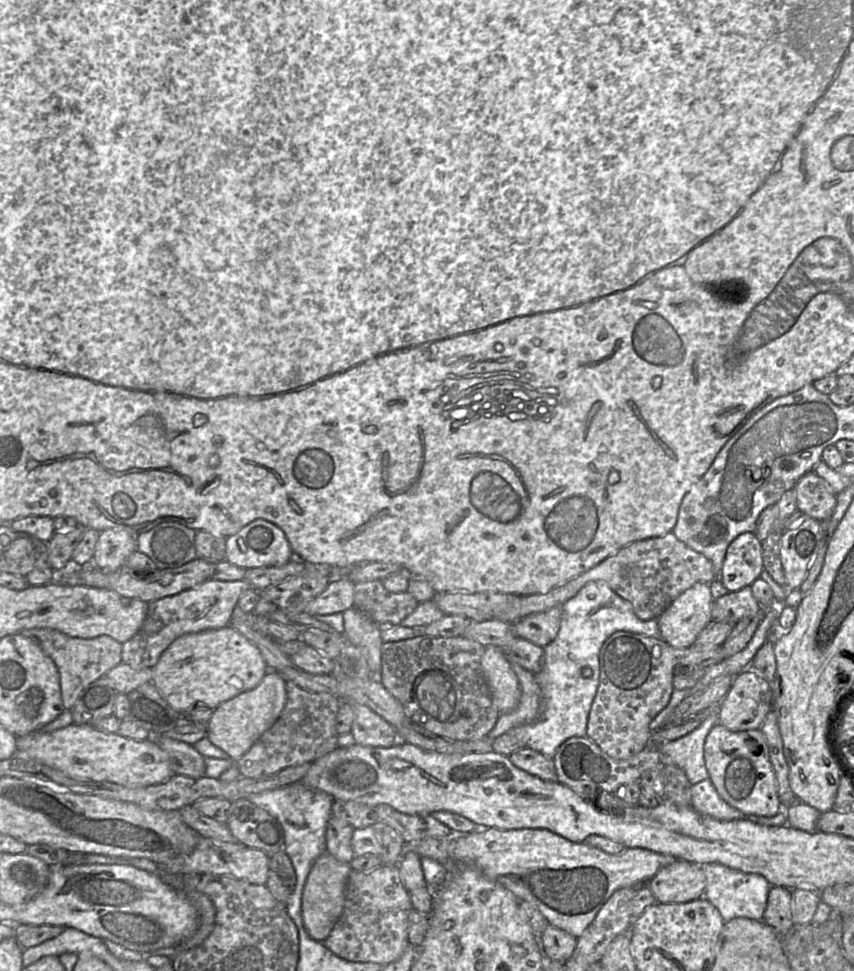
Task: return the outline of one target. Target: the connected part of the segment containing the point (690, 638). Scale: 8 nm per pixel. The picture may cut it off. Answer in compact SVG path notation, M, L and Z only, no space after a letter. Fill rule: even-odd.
M697 582L685 590L658 617L661 638L674 648L692 646L700 632L712 621L711 609L713 601L709 583Z

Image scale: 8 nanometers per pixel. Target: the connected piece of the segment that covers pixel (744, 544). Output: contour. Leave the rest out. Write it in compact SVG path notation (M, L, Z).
M745 532L736 537L728 546L719 580L730 592L750 586L763 571L762 541L753 532Z

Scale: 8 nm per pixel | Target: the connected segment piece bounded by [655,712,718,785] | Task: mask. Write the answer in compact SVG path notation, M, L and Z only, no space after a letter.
M711 713L690 733L655 747L683 770L692 785L709 778L704 760L704 743L717 722L717 713Z

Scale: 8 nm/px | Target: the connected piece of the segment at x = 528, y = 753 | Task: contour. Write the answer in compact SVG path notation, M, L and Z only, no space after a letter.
M521 748L508 756L517 768L548 782L557 782L557 775L553 760L541 753L530 749Z

